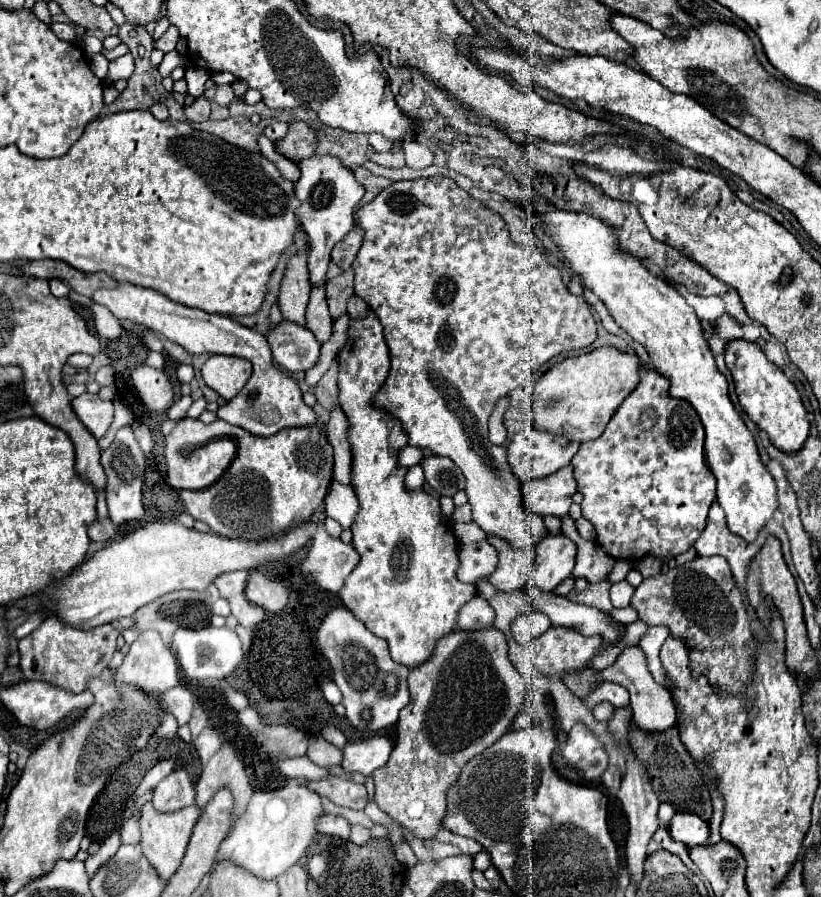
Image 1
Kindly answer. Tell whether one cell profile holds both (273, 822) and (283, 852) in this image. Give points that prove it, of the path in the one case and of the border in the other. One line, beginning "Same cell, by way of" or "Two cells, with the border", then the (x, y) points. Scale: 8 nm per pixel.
Same cell, by way of (279, 838)

